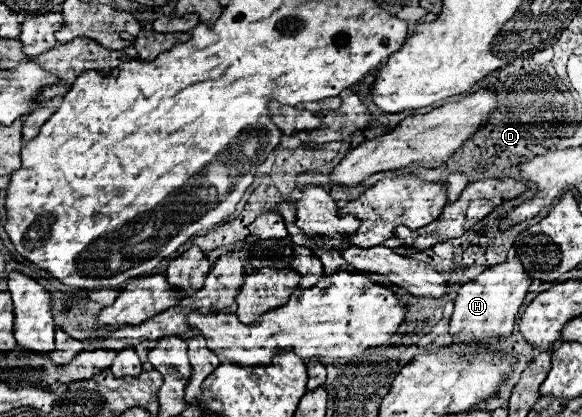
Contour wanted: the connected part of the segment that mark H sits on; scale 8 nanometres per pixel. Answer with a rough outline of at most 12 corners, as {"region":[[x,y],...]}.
{"region":[[518,256],[454,300],[454,342],[510,336],[532,278]]}

